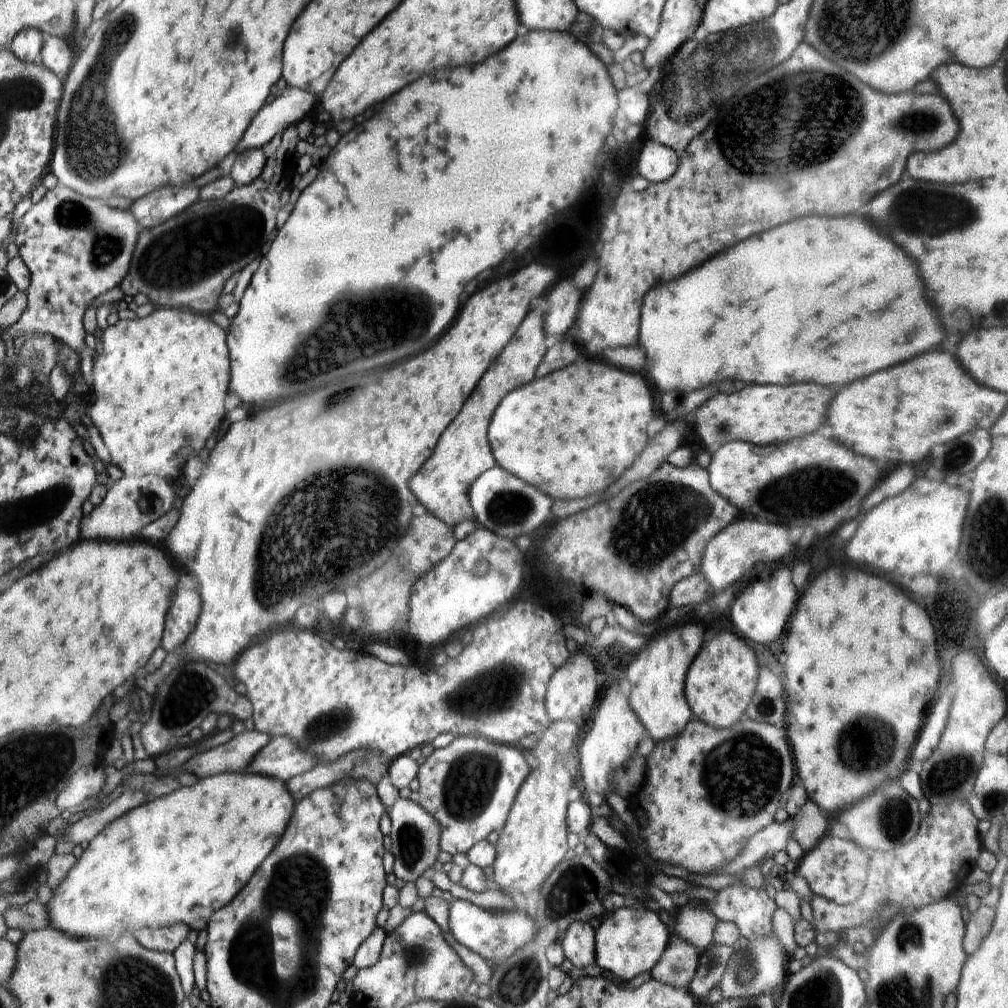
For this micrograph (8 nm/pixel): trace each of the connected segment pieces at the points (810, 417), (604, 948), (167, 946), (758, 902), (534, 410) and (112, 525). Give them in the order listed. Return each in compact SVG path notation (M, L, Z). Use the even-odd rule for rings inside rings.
M746 384L742 390L730 394L714 394L696 409L691 417L691 425L696 426L700 438L704 440L707 452L716 452L716 449L727 442L745 442L756 446L788 442L807 434L824 431L826 414L830 400L834 398L834 390L830 386L821 384L790 384L790 386L768 384Z
M644 906L621 907L607 912L601 919L600 926L595 930L595 963L611 977L622 978L627 982L638 974L650 973L660 960L669 938L668 928L660 920L657 910Z
M173 924L158 930L140 928L133 936L144 948L173 953L184 940L188 940L190 931L189 925Z
M727 884L714 900L703 902L718 921L737 924L743 939L754 940L772 932L772 914L777 906L768 897L764 887L752 888L746 884Z
M584 360L509 392L492 414L487 437L500 468L554 500L574 500L608 489L634 464L648 444L646 425L653 419L652 414L652 392L641 374L604 364L604 360Z
M146 474L142 478L124 477L109 486L106 496L98 506L90 508L84 517L83 532L86 538L108 538L108 540L130 540L140 535L142 528L166 514L176 502L176 492L163 476Z

